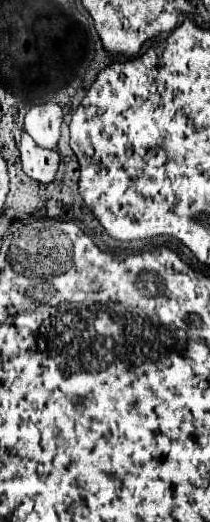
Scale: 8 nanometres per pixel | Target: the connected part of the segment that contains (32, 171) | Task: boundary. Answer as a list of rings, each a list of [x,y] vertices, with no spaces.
[[[23,130],[21,134],[21,162],[23,172],[31,178],[35,178],[41,184],[49,184],[55,178],[55,172],[59,168],[59,154],[55,150],[41,148],[33,142],[33,138]]]

